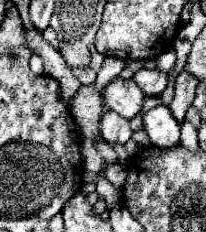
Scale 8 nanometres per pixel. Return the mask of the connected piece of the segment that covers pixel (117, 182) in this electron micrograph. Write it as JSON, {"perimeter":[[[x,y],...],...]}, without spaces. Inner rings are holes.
{"perimeter":[[[115,163],[115,165],[107,165],[105,167],[105,171],[103,171],[103,177],[113,185],[113,187],[117,187],[117,189],[121,189],[123,187],[123,183],[125,183],[125,177],[127,177],[127,171],[119,165],[119,163]]]}

